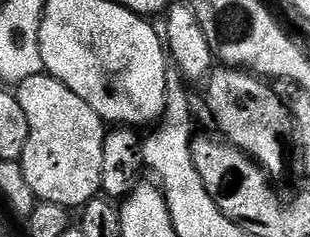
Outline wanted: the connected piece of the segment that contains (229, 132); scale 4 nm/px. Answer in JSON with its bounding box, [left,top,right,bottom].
[205,66,292,177]

